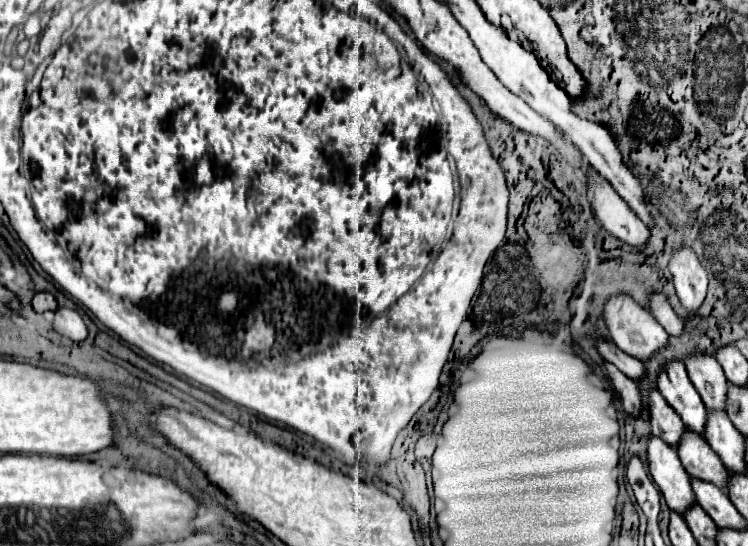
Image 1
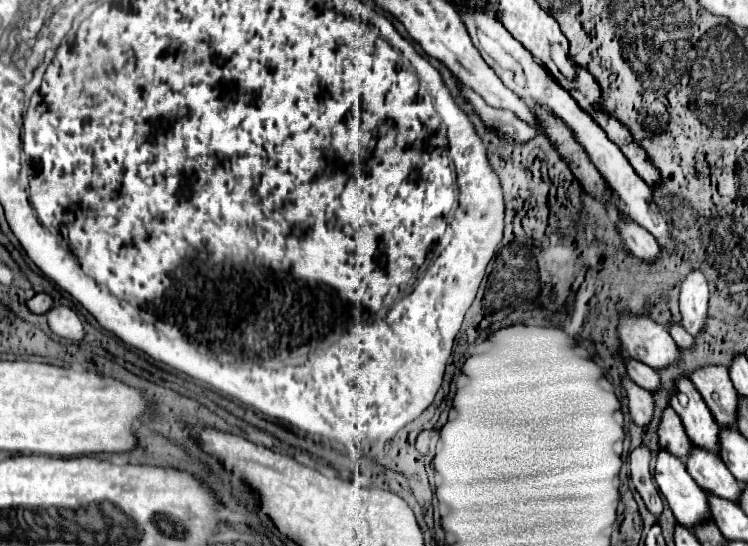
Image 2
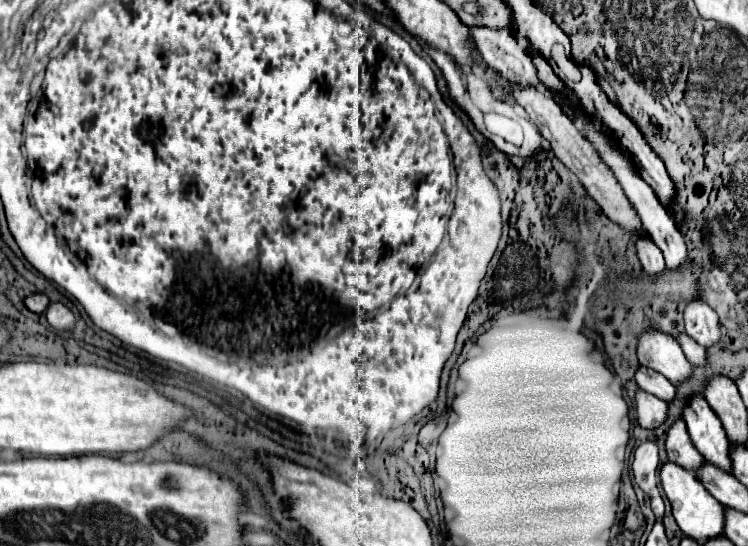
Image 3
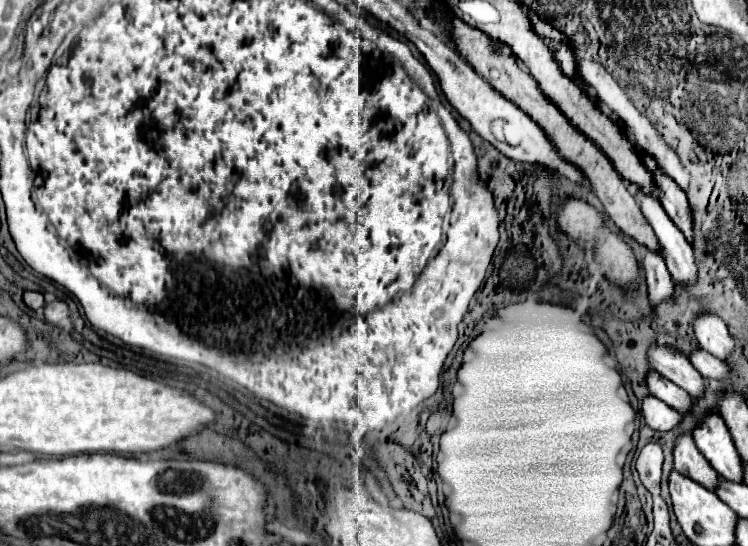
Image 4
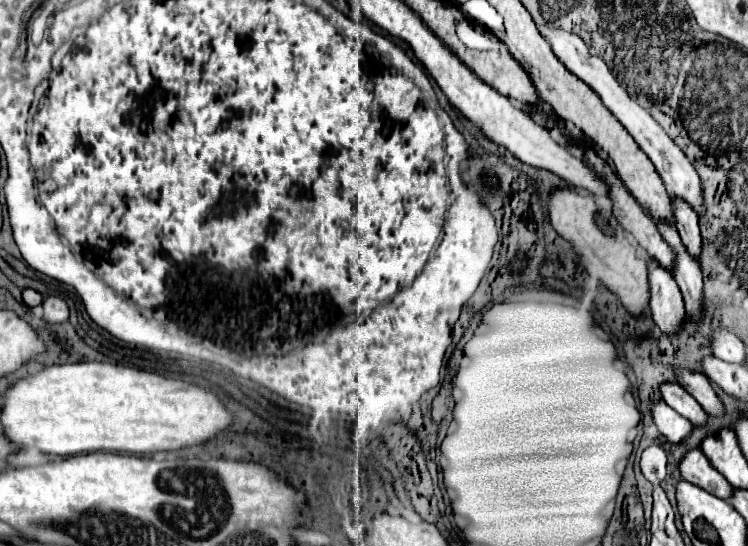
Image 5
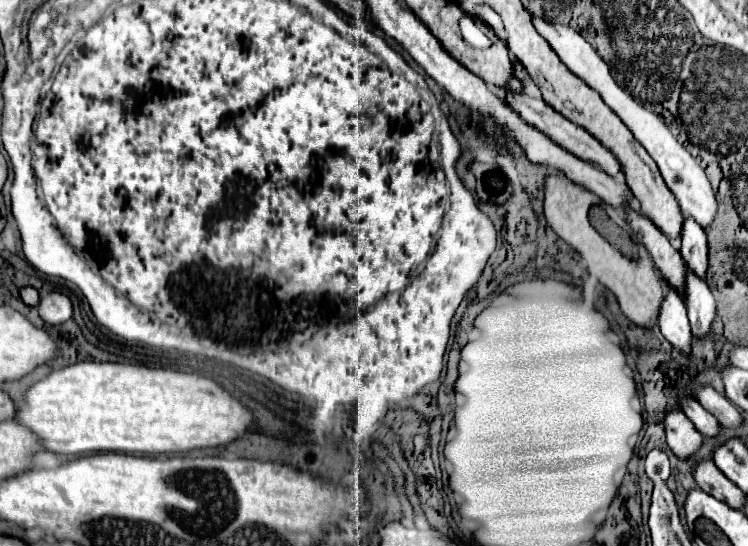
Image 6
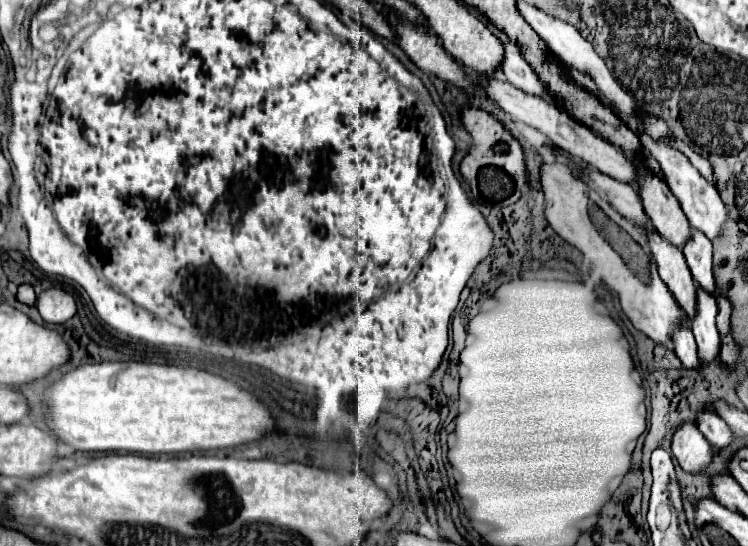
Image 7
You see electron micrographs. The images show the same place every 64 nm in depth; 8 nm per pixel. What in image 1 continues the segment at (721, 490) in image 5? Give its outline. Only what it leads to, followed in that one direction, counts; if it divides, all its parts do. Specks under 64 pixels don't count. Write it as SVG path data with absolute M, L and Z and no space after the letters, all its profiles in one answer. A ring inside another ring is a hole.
M654 390L648 396L648 410L650 410L650 424L652 424L652 434L676 448L682 440L684 434L684 424L680 416L674 412L674 408L668 406L668 402L662 398L658 390Z

